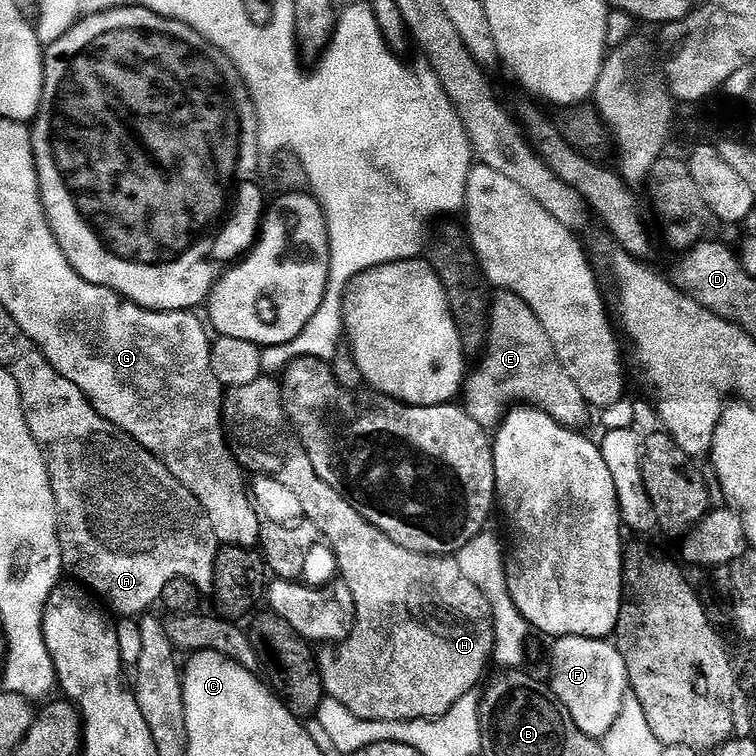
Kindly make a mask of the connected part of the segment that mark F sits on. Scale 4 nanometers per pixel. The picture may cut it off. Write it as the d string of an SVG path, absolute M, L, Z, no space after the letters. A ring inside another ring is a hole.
M581 636L559 637L553 644L550 660L550 690L570 714L584 734L603 739L621 712L622 698L627 692L625 659L609 641Z

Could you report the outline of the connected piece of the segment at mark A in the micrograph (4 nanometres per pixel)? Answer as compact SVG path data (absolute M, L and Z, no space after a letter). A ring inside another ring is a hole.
M32 360L32 368L16 368L16 376L20 376L20 384L24 384L22 410L26 418L26 426L30 426L30 434L34 438L34 442L44 452L44 465L48 471L50 486L54 490L56 533L60 539L64 572L67 575L72 575L69 577L73 581L83 585L89 593L99 597L109 609L112 607L117 612L117 617L120 618L136 618L141 614L147 613L151 609L148 607L152 603L155 605L159 601L166 582L170 582L174 578L186 578L192 585L200 589L201 593L211 593L216 554L220 551L222 545L216 539L214 530L208 521L207 514L200 509L200 503L190 494L190 490L186 490L186 486L182 486L172 477L170 470L166 470L163 462L151 456L135 440L130 439L129 436L125 436L124 432L118 426L106 422L106 418L99 416L92 408L92 405L88 403L87 398L82 394L82 390L78 390L78 386L66 382L66 378L62 378L62 374L58 374L48 364L40 364L40 360Z

